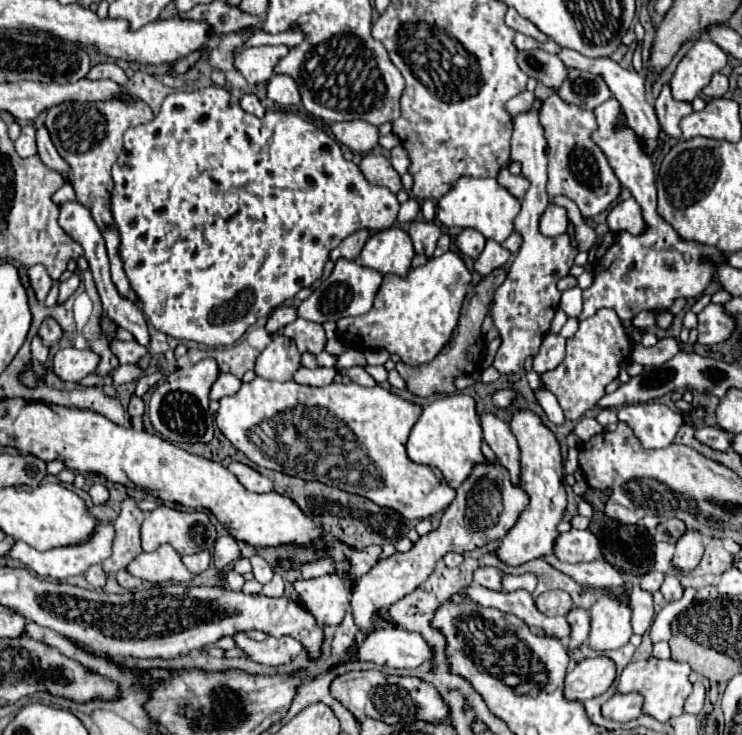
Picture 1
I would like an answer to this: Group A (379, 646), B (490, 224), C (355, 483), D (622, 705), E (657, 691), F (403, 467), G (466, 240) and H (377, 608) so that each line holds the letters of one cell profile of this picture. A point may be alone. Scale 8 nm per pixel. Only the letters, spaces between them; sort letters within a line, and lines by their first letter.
A
B
C F
D
E
G
H

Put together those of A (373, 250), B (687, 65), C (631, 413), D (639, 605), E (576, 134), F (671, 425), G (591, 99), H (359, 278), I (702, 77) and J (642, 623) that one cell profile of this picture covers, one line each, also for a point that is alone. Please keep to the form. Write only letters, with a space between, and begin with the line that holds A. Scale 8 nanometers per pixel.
A
B I
C F
D J
E
G
H

